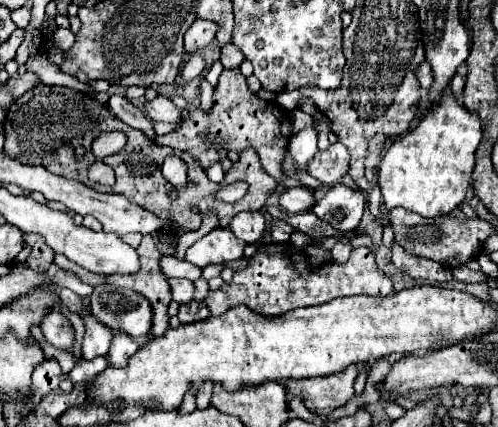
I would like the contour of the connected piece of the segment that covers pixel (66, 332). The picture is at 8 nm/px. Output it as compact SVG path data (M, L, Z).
M59 309L49 311L43 317L43 323L39 327L41 327L43 337L45 337L47 343L51 343L51 345L55 345L59 349L71 349L73 347L75 331L73 331L69 319L65 319Z

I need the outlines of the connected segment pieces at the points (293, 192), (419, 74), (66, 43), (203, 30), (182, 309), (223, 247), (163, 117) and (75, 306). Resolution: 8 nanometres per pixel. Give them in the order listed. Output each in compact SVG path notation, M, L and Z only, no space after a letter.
M305 187L285 189L279 195L279 207L287 213L303 213L313 207L313 193Z
M427 62L419 63L415 75L417 81L419 81L419 85L421 85L423 89L431 87L431 67Z
M59 27L59 29L53 33L53 41L55 41L55 45L57 45L59 49L69 51L71 45L75 43L75 35L73 35L69 29L61 29L61 27Z
M195 19L195 23L185 33L185 51L195 53L197 49L203 49L215 39L217 31L219 31L219 25L215 21Z
M189 301L185 305L179 305L179 321L181 323L195 323L199 319L207 319L211 315L209 307L203 301Z
M217 227L209 235L195 241L187 253L185 259L193 265L205 267L209 263L223 263L223 261L235 261L243 255L245 243L237 239L229 229Z
M159 95L155 101L147 101L147 115L151 121L163 121L163 123L181 123L183 111L177 109L171 99Z
M59 289L59 291L57 291L57 295L59 295L59 299L69 307L69 311L71 311L71 313L81 315L83 307L81 307L81 299L79 299L79 295L75 295L75 293L73 293L73 291L69 291L69 289Z

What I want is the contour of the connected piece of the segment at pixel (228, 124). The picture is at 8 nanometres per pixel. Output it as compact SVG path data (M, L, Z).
M223 69L219 75L219 85L213 93L211 113L203 113L203 111L189 113L189 117L185 117L183 123L179 125L179 131L173 131L169 135L159 135L155 143L189 151L199 165L217 163L219 155L227 153L229 149L235 149L241 153L247 147L255 147L261 157L263 169L269 175L273 175L277 181L281 181L285 177L281 173L281 161L283 161L289 139L291 139L289 115L285 111L275 109L275 105L261 101L255 93L251 93L239 69Z

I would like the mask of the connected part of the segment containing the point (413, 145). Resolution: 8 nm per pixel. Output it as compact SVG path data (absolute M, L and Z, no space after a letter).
M451 89L443 93L443 103L415 131L395 139L385 151L379 165L379 187L387 209L403 207L421 217L439 217L461 205L471 185L475 167L475 149L481 141L479 115L471 115L461 107Z

